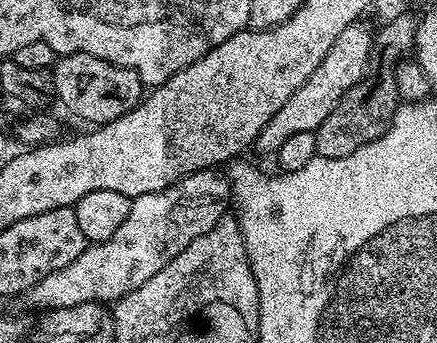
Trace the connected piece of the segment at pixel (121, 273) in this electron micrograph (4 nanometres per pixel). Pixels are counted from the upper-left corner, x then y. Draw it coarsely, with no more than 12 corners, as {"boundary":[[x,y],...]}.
{"boundary":[[193,172],[131,199],[116,234],[20,297],[117,302],[228,212],[230,182]]}

